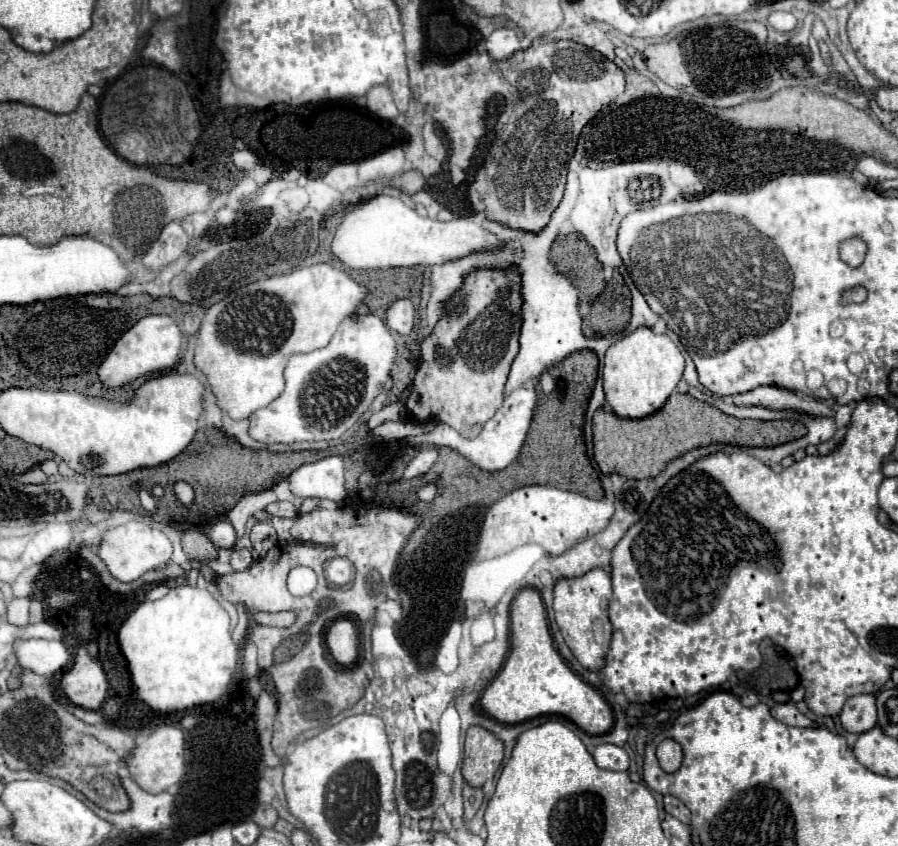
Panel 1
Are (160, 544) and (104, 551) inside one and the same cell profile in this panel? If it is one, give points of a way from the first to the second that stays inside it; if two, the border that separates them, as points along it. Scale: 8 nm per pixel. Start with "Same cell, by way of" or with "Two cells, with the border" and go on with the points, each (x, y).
Same cell, by way of (142, 542)

